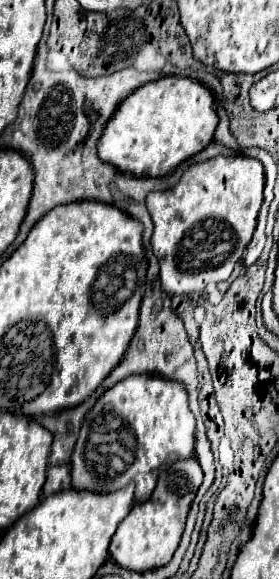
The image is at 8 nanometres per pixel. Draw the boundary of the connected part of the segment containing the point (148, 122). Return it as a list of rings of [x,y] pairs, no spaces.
[[[162,76],[122,100],[98,140],[98,156],[134,176],[164,176],[202,152],[212,142],[216,126],[214,96],[204,84],[186,76]]]

